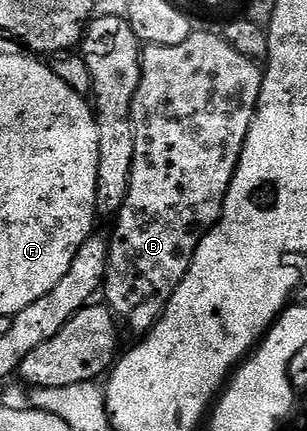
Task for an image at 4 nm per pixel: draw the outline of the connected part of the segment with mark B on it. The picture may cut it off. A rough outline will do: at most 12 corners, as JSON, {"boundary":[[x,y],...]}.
{"boundary":[[150,44],[103,300],[156,326],[221,217],[262,69]]}

